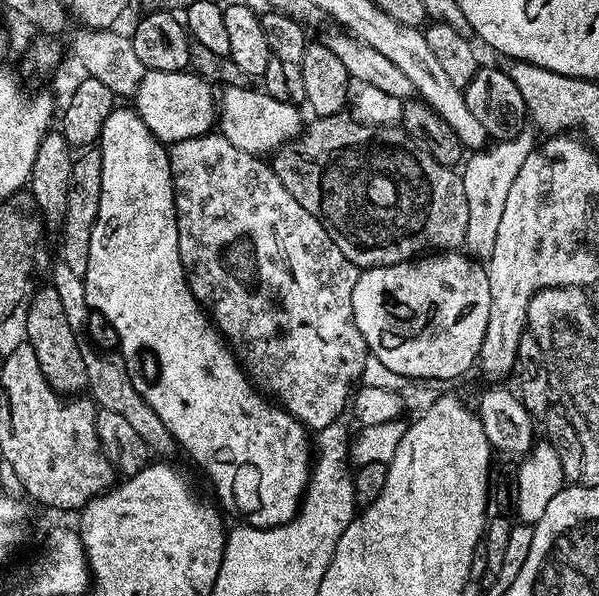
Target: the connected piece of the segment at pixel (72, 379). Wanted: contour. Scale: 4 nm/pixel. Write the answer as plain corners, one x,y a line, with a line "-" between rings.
46,287
36,293
28,301
26,329
26,340
32,351
36,351
36,363
40,363
40,371
44,371
44,379
48,379
55,393
81,394
87,388
84,355
80,355
80,347
76,347
76,335
72,327
68,327
64,303
60,303
60,295
56,295
52,287

